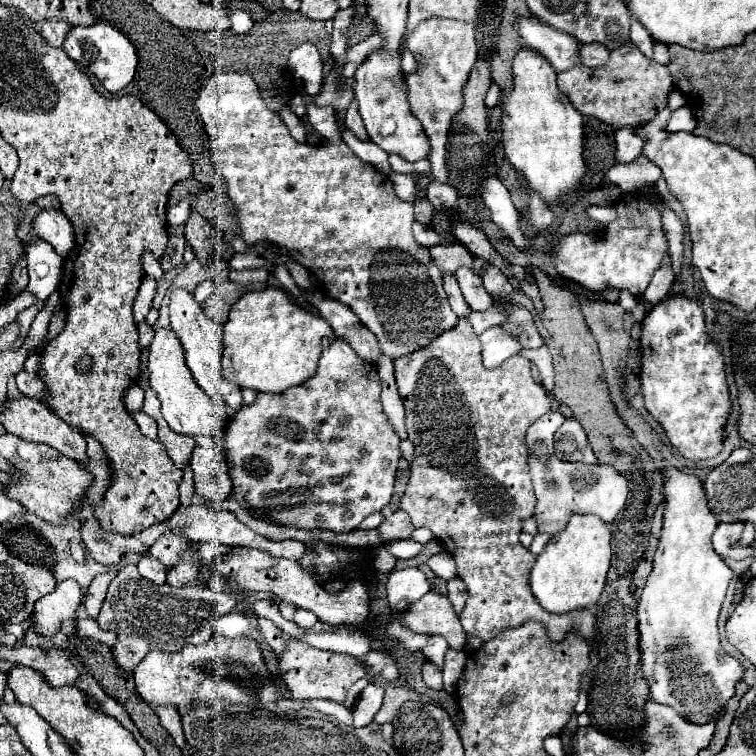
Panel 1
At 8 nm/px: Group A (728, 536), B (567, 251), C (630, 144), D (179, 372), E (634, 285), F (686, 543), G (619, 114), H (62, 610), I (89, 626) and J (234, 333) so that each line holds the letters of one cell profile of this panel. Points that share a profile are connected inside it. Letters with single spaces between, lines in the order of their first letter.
A
B E
C
D
F
G
H
I
J

